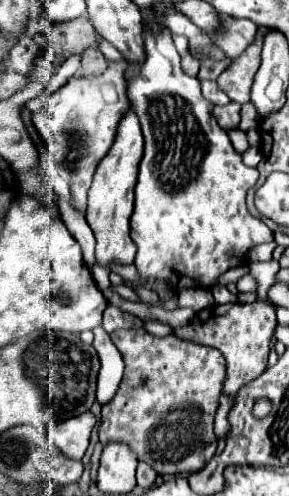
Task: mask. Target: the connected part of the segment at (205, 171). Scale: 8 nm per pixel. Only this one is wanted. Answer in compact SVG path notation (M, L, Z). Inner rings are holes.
M169 31L163 35L145 35L147 59L139 75L127 79L127 97L139 117L145 151L139 163L135 185L135 209L131 215L131 239L137 245L135 267L143 277L163 277L167 283L183 287L211 287L229 267L241 265L247 251L259 243L273 241L271 229L247 209L247 191L257 183L259 171L247 167L241 155L231 147L227 131L213 117L213 105L201 95L197 77L189 77L181 67L181 57Z

